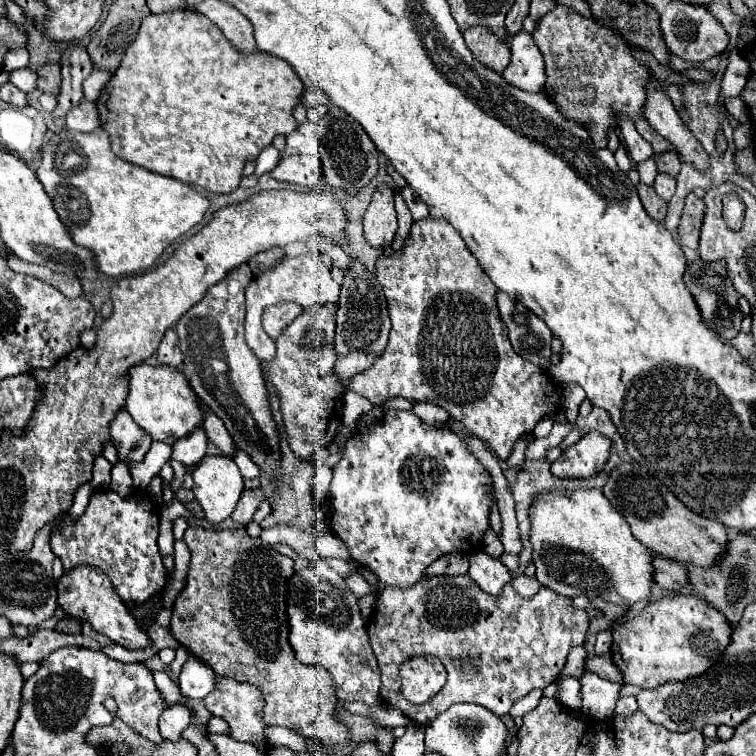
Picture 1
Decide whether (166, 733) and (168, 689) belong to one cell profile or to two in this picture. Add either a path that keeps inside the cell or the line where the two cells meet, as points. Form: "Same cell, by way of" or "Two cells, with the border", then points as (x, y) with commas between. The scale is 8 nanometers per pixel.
Two cells, with the border (166, 706), (184, 705), (185, 707), (189, 708)

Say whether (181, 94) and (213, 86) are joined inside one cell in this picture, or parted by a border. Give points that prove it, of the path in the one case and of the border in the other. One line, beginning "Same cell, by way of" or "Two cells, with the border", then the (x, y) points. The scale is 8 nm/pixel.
Same cell, by way of (199, 99)

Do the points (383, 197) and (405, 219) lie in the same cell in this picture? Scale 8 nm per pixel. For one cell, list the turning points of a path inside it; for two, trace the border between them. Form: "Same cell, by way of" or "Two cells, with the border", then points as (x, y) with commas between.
Two cells, with the border (392, 243), (394, 241), (398, 229), (397, 212), (395, 209), (394, 202), (396, 193)

